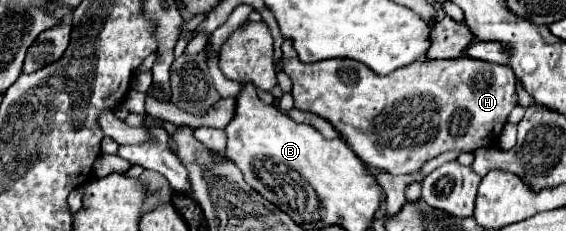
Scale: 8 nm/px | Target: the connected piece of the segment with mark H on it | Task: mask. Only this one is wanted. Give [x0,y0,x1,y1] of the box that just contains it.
[282,41,518,175]

